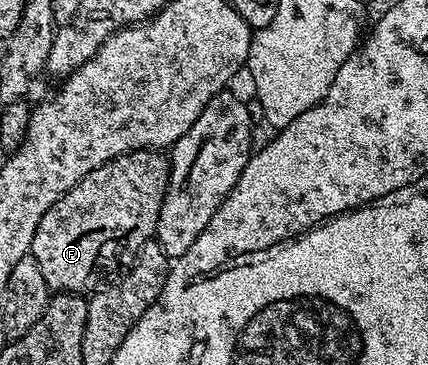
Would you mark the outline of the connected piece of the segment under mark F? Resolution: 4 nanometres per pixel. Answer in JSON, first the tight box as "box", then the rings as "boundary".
{"box":[30,148,170,293],"boundary":[[[143,148],[127,152],[90,170],[82,182],[42,214],[30,255],[38,262],[53,293],[91,293],[101,283],[107,248],[112,252],[132,247],[139,250],[155,237],[169,171],[170,160],[163,151]]]}

